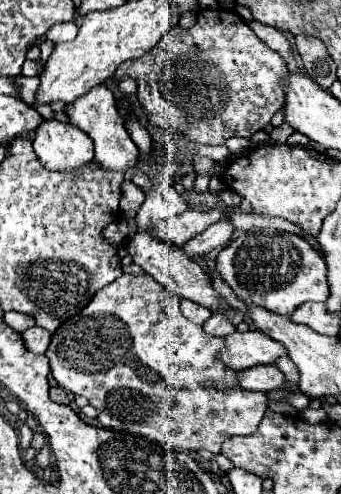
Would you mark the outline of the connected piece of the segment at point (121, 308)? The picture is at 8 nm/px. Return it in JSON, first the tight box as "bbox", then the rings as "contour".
{"bbox":[46,273,268,455],"contour":[[[124,273],[122,277],[118,277],[118,281],[106,285],[106,289],[100,289],[98,297],[94,297],[94,301],[90,301],[90,305],[86,305],[86,309],[82,309],[82,313],[78,313],[78,317],[70,317],[70,321],[64,321],[58,327],[58,331],[52,335],[50,347],[46,349],[46,357],[50,359],[50,369],[52,369],[52,377],[56,379],[56,383],[60,387],[64,387],[66,391],[88,397],[90,405],[96,407],[100,413],[98,421],[102,423],[102,427],[114,429],[114,431],[124,431],[130,435],[140,435],[140,437],[146,437],[146,439],[152,439],[158,443],[168,443],[168,445],[174,445],[178,449],[184,449],[184,451],[208,449],[216,455],[216,453],[220,453],[220,445],[226,439],[230,439],[232,435],[254,433],[254,429],[258,427],[258,423],[264,417],[264,411],[268,407],[268,399],[266,399],[266,393],[246,391],[238,385],[238,371],[230,369],[220,359],[224,339],[208,335],[208,333],[204,333],[204,329],[200,325],[188,321],[180,311],[180,301],[182,301],[182,297],[178,297],[176,293],[170,293],[170,289],[166,289],[160,281],[154,281],[154,277],[150,277],[150,275],[136,277],[136,275]]]}

